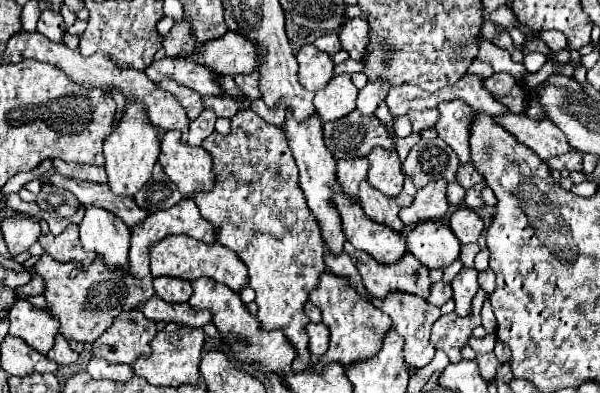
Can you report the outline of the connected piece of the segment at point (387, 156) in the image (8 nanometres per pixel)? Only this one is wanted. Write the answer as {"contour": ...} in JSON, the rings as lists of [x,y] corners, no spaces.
{"contour":[[[375,148],[367,156],[369,174],[367,182],[385,196],[397,196],[403,190],[403,172],[395,150]]]}

